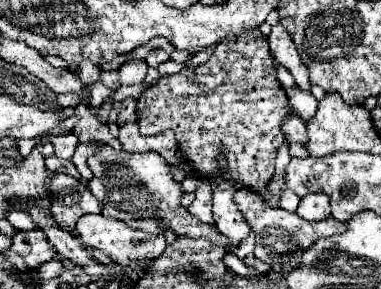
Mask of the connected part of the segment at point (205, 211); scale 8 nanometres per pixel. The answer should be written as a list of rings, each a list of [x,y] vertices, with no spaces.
[[[201,177],[197,179],[197,191],[195,191],[195,201],[189,205],[189,211],[205,221],[205,223],[213,223],[213,217],[211,217],[211,181]]]

